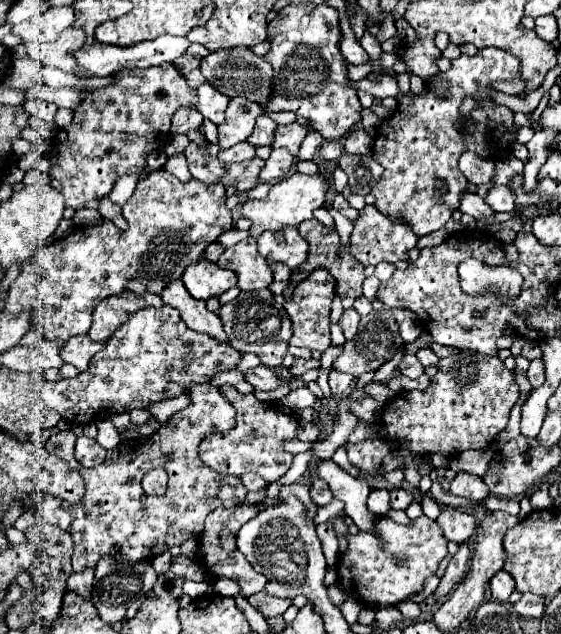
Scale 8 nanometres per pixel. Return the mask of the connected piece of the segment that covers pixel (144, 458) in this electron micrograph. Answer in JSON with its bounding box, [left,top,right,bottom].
[32,385,246,571]

